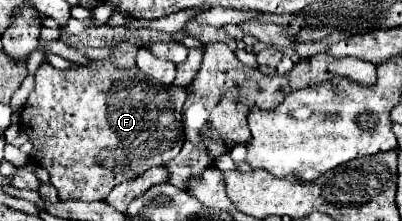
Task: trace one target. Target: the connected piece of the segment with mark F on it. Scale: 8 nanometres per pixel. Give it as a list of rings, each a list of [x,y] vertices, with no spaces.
[[[121,40],[111,46],[113,54],[105,60],[93,60],[91,64],[75,64],[69,70],[57,70],[51,64],[43,66],[35,74],[35,88],[29,94],[27,106],[21,112],[21,128],[33,142],[31,158],[47,168],[51,184],[57,188],[61,200],[105,200],[107,194],[123,180],[133,180],[153,166],[165,166],[171,162],[185,140],[183,134],[183,102],[187,98],[185,86],[159,86],[151,82],[135,64],[135,42]]]

